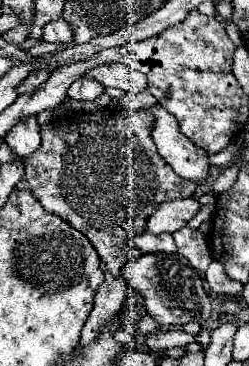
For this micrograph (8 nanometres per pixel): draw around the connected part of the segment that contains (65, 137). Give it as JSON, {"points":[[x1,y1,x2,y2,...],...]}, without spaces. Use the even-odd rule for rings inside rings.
{"points":[[106,107,94,113,66,113,42,125,40,135,42,143,38,151,24,159,26,173,16,187,32,191,46,211,84,233,98,251,100,269,106,277,96,291,94,309,82,327,80,345,84,347,94,343,102,327,116,319,126,299,122,265,140,255,136,247,130,247,130,235,144,231,144,223,156,207,154,203,192,197,198,185,178,177,156,153,146,109]]}

